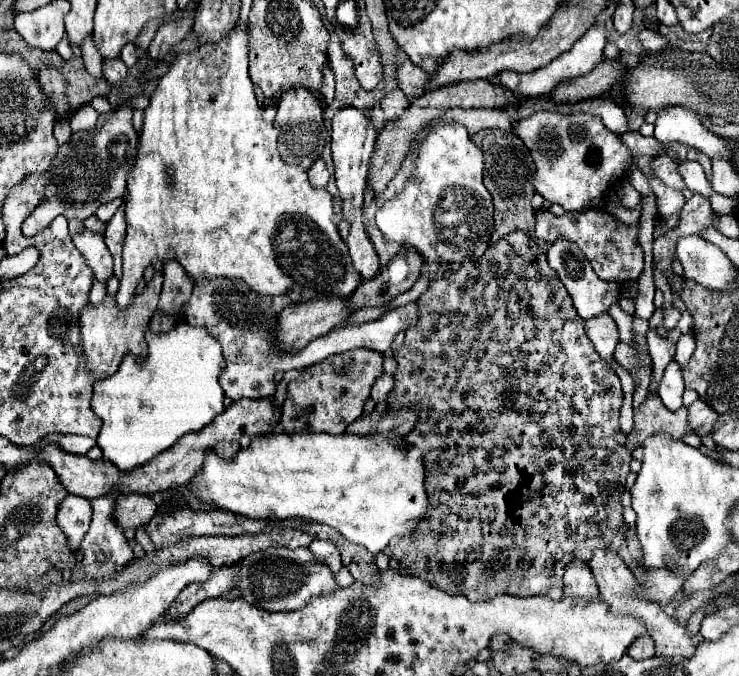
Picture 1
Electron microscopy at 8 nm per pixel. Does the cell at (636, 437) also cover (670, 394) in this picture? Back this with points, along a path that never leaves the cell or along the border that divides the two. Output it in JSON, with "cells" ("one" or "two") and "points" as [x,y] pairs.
{"cells":"two","points":[[657,390],[657,394],[660,396],[662,403],[668,409],[670,409],[670,411],[677,411],[678,409],[680,409],[680,407],[683,406]]}

